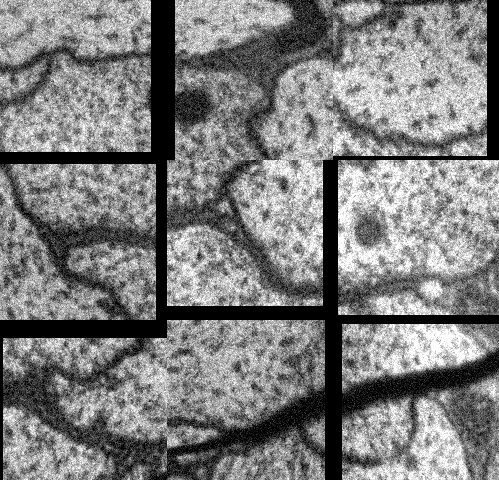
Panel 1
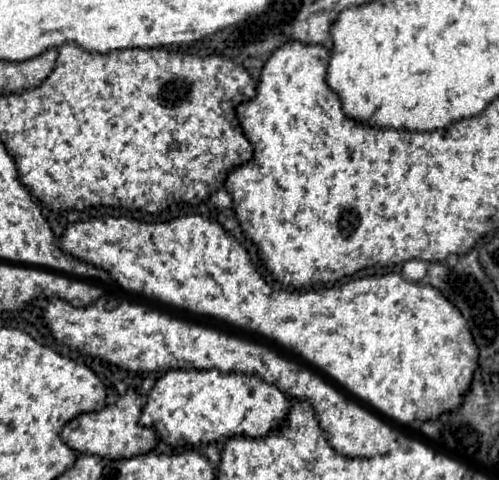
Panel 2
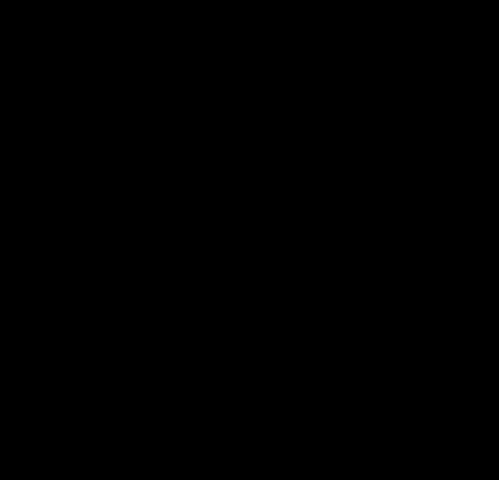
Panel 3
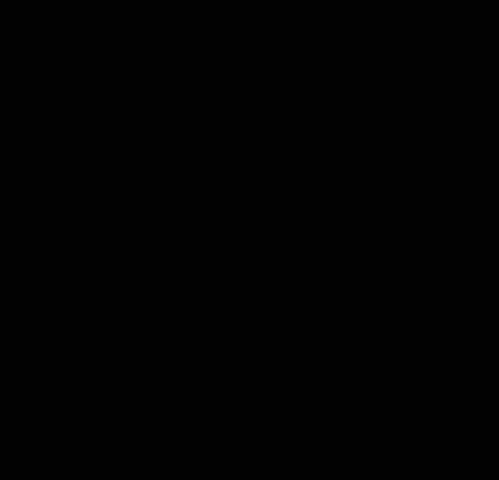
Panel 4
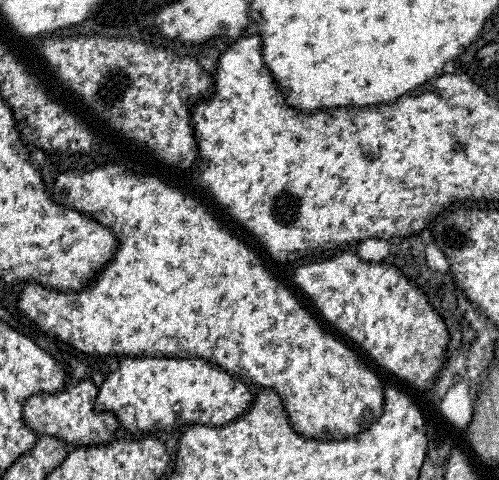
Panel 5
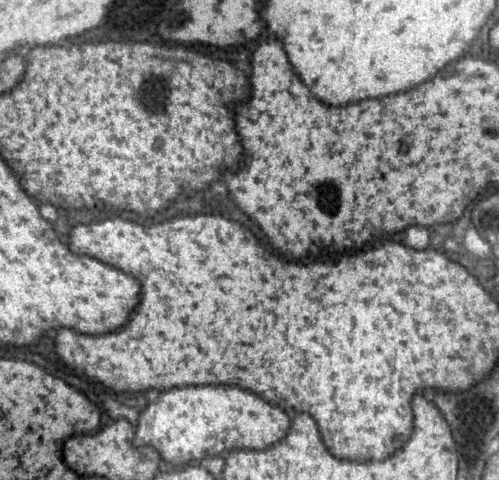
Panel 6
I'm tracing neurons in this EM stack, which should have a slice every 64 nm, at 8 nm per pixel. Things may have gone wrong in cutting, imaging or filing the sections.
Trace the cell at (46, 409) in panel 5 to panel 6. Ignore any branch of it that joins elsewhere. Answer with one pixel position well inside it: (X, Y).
(110, 453)

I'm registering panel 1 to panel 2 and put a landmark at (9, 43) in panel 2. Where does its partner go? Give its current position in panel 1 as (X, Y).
(0, 55)

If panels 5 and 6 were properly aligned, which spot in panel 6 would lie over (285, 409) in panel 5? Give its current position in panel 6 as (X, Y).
(318, 430)

